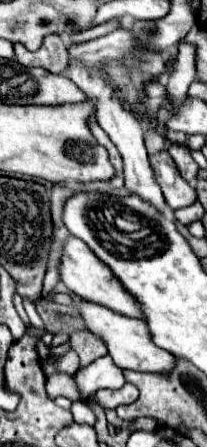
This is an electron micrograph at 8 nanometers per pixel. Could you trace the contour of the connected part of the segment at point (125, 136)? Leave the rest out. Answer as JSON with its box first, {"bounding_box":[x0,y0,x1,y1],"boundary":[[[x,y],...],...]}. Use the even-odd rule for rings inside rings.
{"bounding_box":[65,58,167,214],"boundary":[[[75,58],[69,60],[69,66],[65,70],[65,76],[71,78],[89,98],[97,98],[97,124],[107,132],[107,136],[111,138],[111,142],[117,146],[117,150],[121,152],[123,156],[123,178],[125,178],[125,190],[129,194],[135,194],[139,198],[143,198],[145,202],[149,202],[157,212],[163,214],[163,210],[167,210],[167,204],[165,204],[165,198],[161,194],[161,188],[157,186],[155,182],[155,174],[153,174],[153,168],[149,166],[149,156],[147,156],[147,150],[143,146],[143,134],[145,134],[145,128],[143,124],[131,114],[127,112],[115,98],[113,98],[113,88],[105,86],[105,82],[101,82],[101,78],[97,76],[89,76],[87,72],[87,66]]]}

